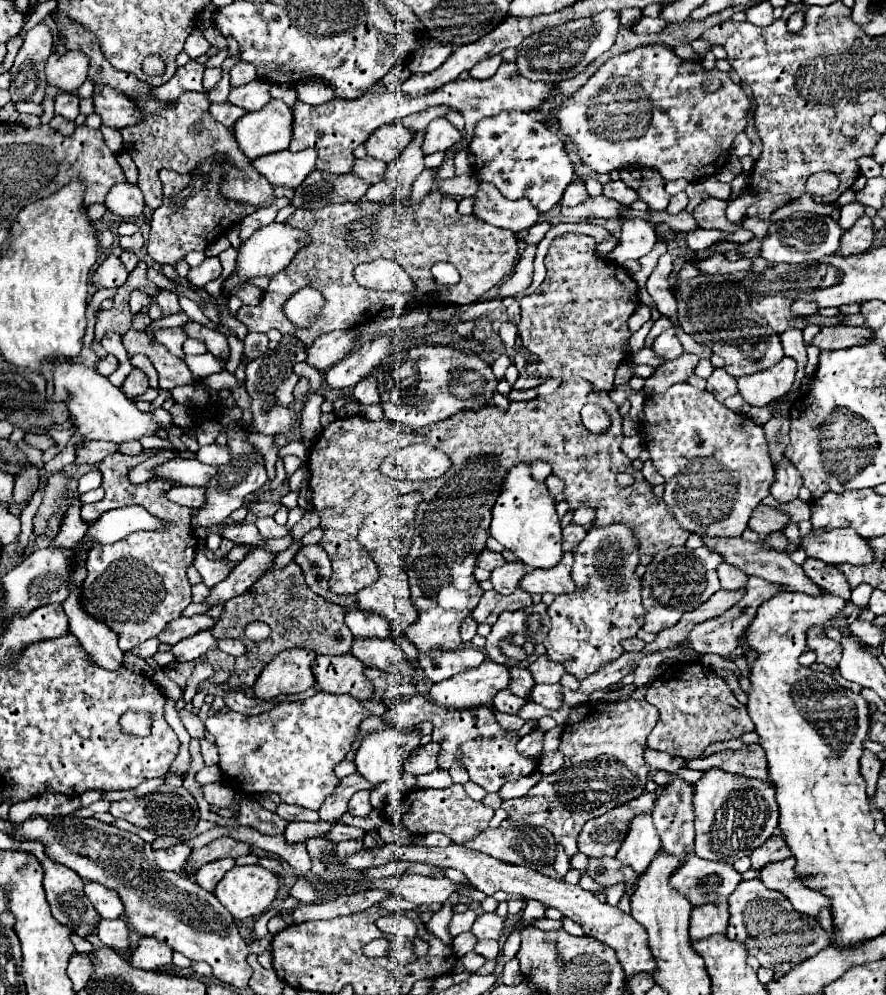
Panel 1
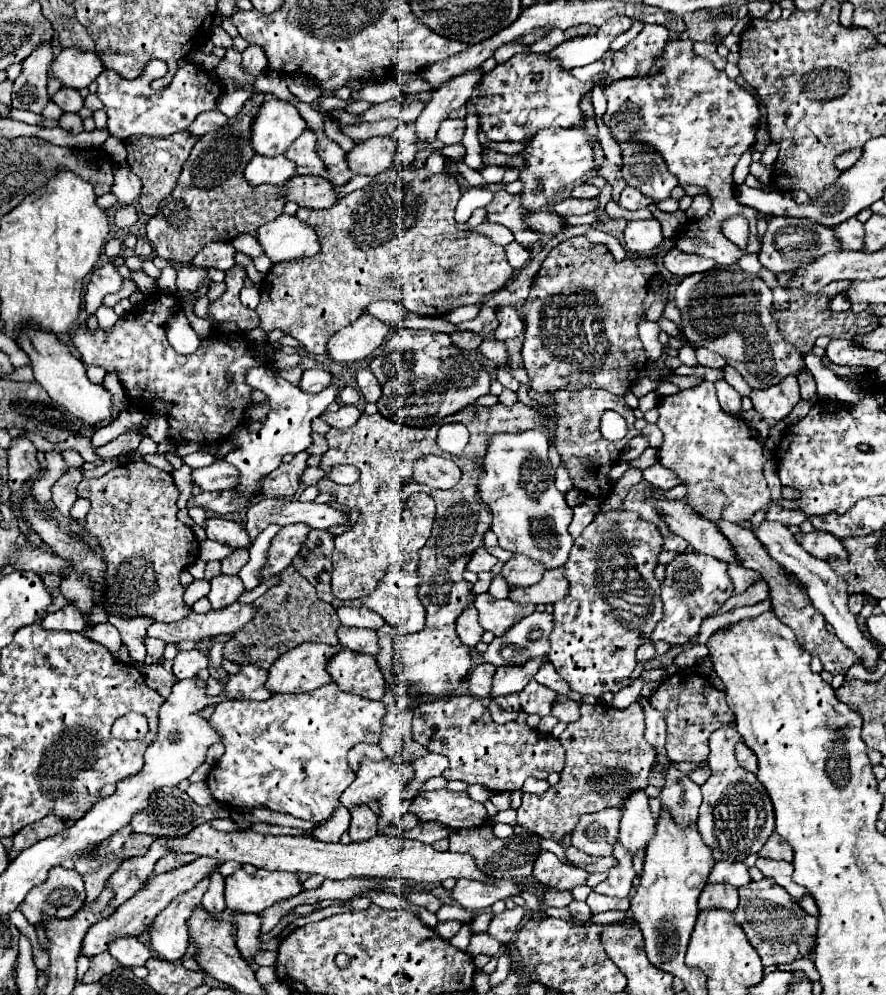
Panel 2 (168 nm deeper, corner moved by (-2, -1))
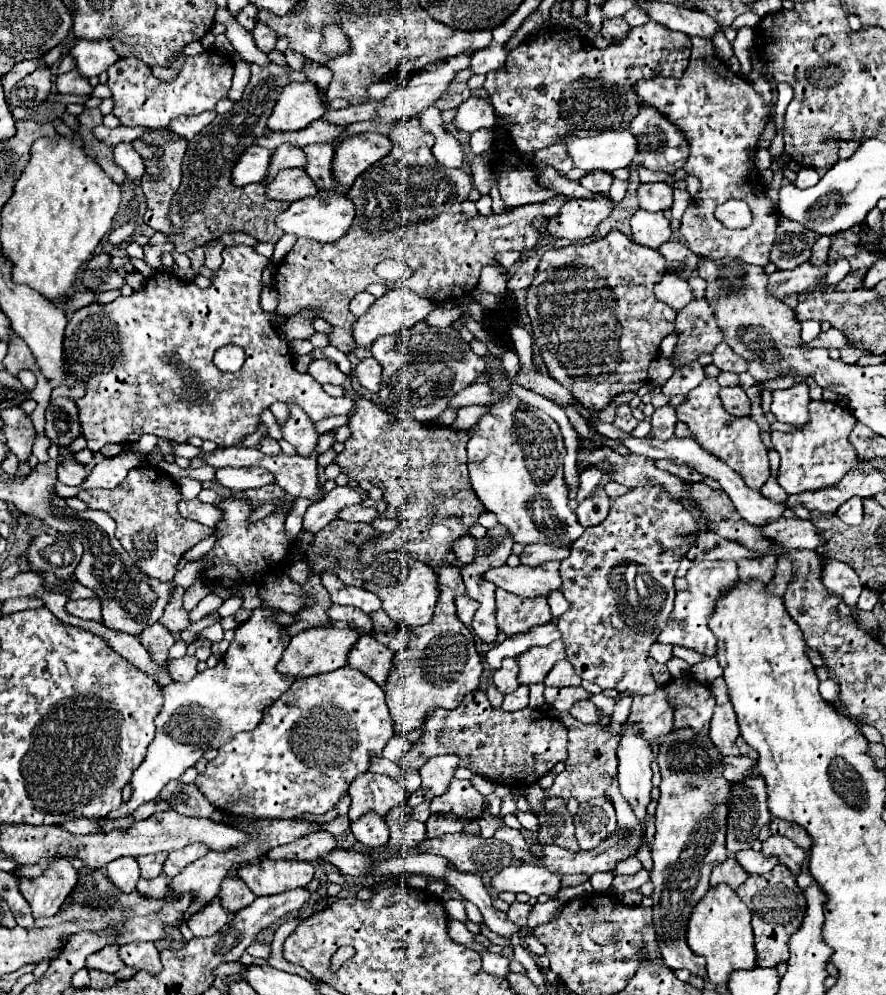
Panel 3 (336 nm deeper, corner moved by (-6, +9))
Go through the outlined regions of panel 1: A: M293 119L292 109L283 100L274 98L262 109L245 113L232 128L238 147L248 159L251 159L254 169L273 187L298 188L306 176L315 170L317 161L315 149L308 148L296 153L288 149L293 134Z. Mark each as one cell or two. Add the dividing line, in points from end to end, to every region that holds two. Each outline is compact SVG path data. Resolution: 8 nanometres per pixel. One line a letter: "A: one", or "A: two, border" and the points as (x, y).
A: two, border (287, 149), (262, 154), (251, 160)

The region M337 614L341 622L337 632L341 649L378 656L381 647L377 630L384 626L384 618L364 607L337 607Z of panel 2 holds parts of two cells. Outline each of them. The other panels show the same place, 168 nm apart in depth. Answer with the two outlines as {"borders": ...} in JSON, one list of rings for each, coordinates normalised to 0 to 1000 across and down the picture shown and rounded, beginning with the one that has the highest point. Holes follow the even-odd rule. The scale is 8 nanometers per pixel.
{"borders":[[[[380,610],[381,622],[385,629],[418,632],[426,634],[433,629],[435,624],[427,616],[420,613],[397,610]]],[[[385,629],[381,635],[385,652],[396,653],[416,659],[427,659],[430,650],[426,634],[418,632]]]]}

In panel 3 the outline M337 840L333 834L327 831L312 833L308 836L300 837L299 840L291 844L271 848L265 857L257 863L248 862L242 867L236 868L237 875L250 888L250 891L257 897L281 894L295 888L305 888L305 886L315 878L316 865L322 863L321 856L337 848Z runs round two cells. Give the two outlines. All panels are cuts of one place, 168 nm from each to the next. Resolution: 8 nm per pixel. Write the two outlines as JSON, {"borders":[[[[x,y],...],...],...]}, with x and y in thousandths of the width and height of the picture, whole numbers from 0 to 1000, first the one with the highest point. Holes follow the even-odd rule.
{"borders":[[[[362,835],[339,841],[328,848],[306,852],[299,861],[304,864],[340,864],[361,869],[363,867],[362,860],[376,852],[380,852],[379,847],[379,841],[376,838]]],[[[301,861],[295,862],[290,867],[280,866],[280,868],[274,868],[271,872],[266,872],[267,879],[290,902],[317,898],[333,892],[344,892],[356,882],[357,873],[357,868],[351,866],[340,864],[304,864]]]]}

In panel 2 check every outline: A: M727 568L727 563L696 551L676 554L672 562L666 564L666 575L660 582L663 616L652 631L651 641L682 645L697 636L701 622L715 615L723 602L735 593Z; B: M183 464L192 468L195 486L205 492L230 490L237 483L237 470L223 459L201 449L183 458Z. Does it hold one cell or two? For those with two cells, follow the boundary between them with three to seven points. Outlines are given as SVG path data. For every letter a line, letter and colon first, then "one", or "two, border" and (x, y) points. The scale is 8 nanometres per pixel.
A: one
B: two, border (217, 457), (208, 465), (192, 469)

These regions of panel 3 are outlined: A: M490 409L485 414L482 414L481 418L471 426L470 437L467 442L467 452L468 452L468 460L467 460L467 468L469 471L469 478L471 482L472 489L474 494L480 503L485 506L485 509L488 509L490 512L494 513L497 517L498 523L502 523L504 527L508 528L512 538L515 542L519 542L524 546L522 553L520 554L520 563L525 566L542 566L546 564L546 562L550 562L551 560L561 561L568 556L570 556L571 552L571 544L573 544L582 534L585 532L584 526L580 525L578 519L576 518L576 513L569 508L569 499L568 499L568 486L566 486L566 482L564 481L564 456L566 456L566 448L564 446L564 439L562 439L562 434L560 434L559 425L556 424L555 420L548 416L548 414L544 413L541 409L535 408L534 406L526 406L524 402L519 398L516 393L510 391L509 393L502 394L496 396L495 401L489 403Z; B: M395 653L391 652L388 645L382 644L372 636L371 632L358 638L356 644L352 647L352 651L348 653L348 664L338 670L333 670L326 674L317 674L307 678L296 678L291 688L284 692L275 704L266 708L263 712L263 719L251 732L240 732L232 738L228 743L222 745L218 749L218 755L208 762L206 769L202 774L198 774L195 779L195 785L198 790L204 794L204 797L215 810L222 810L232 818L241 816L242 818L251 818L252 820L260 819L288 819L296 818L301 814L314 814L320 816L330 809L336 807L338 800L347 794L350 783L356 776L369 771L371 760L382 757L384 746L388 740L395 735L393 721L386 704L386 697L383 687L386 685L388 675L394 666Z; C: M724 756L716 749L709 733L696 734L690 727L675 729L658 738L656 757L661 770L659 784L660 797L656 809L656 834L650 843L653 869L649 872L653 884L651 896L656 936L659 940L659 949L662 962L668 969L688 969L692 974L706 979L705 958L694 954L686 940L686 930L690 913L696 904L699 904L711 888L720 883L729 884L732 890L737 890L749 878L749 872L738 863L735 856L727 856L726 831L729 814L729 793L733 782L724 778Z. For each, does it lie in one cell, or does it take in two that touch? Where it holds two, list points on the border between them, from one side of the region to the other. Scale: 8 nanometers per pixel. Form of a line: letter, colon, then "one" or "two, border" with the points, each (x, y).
A: two, border (570, 545), (529, 543), (524, 547)
B: two, border (346, 665), (355, 667), (382, 687)
C: two, border (729, 857), (726, 857), (711, 870), (708, 879), (711, 885)

